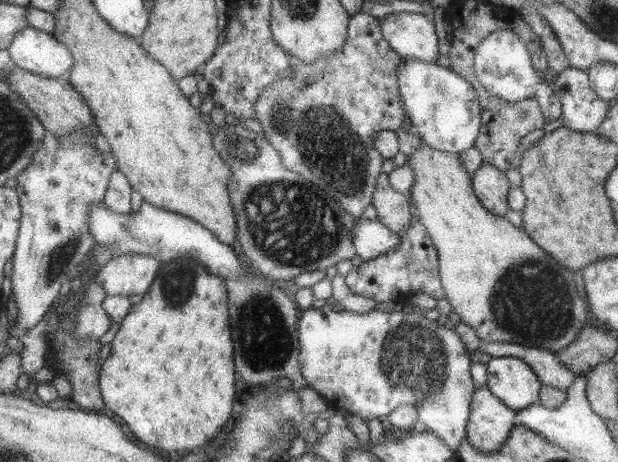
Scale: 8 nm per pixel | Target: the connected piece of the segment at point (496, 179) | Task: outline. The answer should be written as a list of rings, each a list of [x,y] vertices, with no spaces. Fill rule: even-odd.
[[[483,163],[470,175],[474,196],[490,214],[504,216],[509,183],[505,174],[491,164]]]

